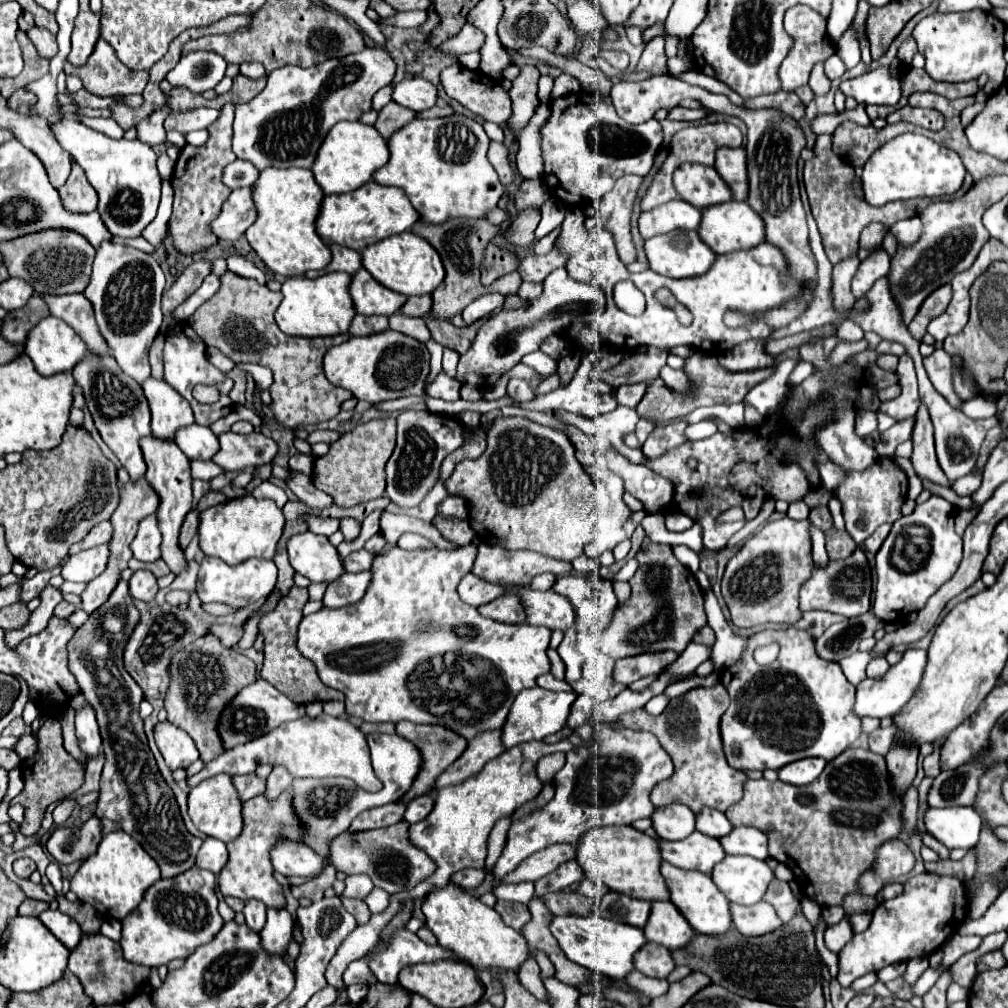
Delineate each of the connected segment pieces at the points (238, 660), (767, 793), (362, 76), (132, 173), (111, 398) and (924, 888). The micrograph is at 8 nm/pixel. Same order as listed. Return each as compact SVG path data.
M206 635L196 639L192 647L186 647L172 657L168 677L170 687L164 697L168 721L184 729L194 739L200 759L208 763L224 751L220 737L216 737L216 717L220 717L220 709L224 709L224 705L240 689L256 681L256 665L236 649L224 647L218 639L214 639L214 635Z
M846 749L840 753L840 757L826 763L824 773L820 773L816 781L804 787L766 779L746 779L744 787L744 797L726 811L728 821L732 825L750 825L760 829L768 837L770 857L790 867L804 897L818 903L820 907L842 905L848 893L858 893L858 881L870 869L876 849L884 841L896 837L902 825L900 811L904 803L894 801L888 795L886 761L868 749Z
M364 47L360 53L352 53L348 57L342 57L342 59L328 59L324 63L318 63L314 67L308 67L308 69L302 69L302 67L282 67L282 69L276 69L268 75L268 85L248 103L240 103L236 105L236 117L234 117L234 137L232 137L232 151L238 159L244 159L244 161L250 161L256 169L264 169L264 167L312 167L312 161L316 159L316 151L320 149L328 129L332 129L332 125L336 125L338 121L342 119L348 119L348 121L356 121L364 111L370 111L372 109L372 97L376 91L380 91L382 87L390 85L392 79L394 79L394 73L396 73L396 63L394 59L390 57L390 53L386 49L380 49L380 47Z
M64 117L52 127L58 143L84 169L88 181L98 193L98 213L108 231L116 237L138 237L142 229L156 217L160 203L160 175L156 169L156 153L150 145L134 139L110 139L100 131L86 127L74 117Z
M86 351L82 361L74 365L72 375L76 385L82 387L86 405L94 417L94 423L102 439L120 459L122 467L128 469L130 479L144 477L146 465L144 465L144 457L138 441L140 437L150 435L150 409L140 385L118 367L112 355L98 355L92 351Z
M920 873L904 883L904 891L880 903L874 909L870 927L864 933L854 935L846 947L838 953L838 983L850 987L850 983L866 973L878 971L886 965L908 961L914 957L928 957L932 951L940 949L964 919L962 903L956 897L966 897L964 883L956 877Z

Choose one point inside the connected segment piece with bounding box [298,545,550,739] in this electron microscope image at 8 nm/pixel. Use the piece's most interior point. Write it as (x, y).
(412, 600)

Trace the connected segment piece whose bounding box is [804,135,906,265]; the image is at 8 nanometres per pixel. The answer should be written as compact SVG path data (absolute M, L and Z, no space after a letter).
M818 135L812 151L814 151L814 157L804 161L806 193L808 193L808 201L812 207L812 215L818 223L818 229L822 235L824 251L830 259L830 263L836 265L838 261L848 259L858 251L858 235L868 223L878 221L884 225L894 225L896 219L906 219L906 217L898 217L898 213L904 213L902 211L904 201L888 203L884 207L870 207L868 203L858 201L850 191L850 177L854 177L854 169L832 151L832 137L830 135Z

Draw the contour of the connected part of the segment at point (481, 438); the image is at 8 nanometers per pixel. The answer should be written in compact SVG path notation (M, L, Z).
M468 429L468 431L470 431L470 441L462 449L450 453L444 459L442 465L446 465L446 467L440 473L440 481L446 481L446 477L452 473L452 469L454 469L454 465L458 461L462 461L462 459L476 459L476 457L480 457L484 453L484 449L486 449L486 433L482 433L480 429Z

